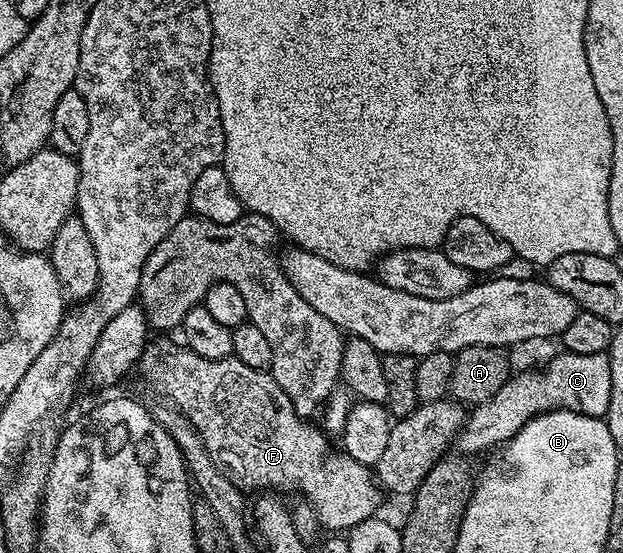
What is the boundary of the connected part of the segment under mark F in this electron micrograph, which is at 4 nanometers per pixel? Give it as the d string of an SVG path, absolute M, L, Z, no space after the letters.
M176 342L176 344L148 343L146 350L143 351L143 357L138 362L137 368L138 371L143 371L144 378L147 379L165 399L167 399L167 402L170 402L173 405L175 411L181 413L182 416L195 427L197 434L201 438L201 442L205 446L205 450L209 454L209 458L215 463L215 467L218 468L223 475L228 476L239 489L248 490L247 488L259 488L255 490L274 490L279 494L284 494L283 492L300 492L300 494L303 495L300 497L302 497L306 503L313 506L313 510L317 514L320 525L322 525L326 531L328 528L328 530L331 531L328 533L331 534L346 533L348 530L356 528L361 522L372 519L372 517L378 513L375 511L378 510L379 503L385 499L385 496L376 481L374 471L372 471L366 464L353 462L353 458L349 458L346 454L326 456L327 441L329 441L327 432L319 426L314 428L314 426L311 425L312 421L310 419L298 416L297 413L295 413L290 398L288 398L285 392L281 390L281 386L277 386L277 382L271 377L270 371L258 372L249 366L245 366L245 362L241 362L234 358L228 358L226 360L201 358L197 354L193 354L190 348L179 342Z

